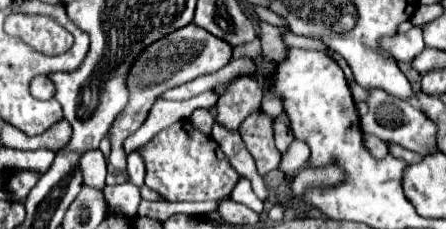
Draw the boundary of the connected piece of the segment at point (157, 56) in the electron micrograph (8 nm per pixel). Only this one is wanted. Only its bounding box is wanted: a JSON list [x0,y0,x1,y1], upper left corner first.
[107,23,233,185]

